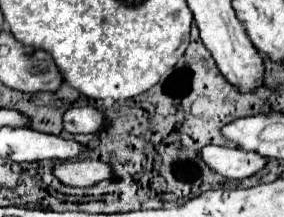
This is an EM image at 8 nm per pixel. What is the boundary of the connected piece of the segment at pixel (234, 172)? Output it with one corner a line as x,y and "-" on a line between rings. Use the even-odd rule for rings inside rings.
206,145
200,149
198,155
214,173
226,179
246,179
266,165
266,159
258,153
248,153
242,149
230,149
220,145

